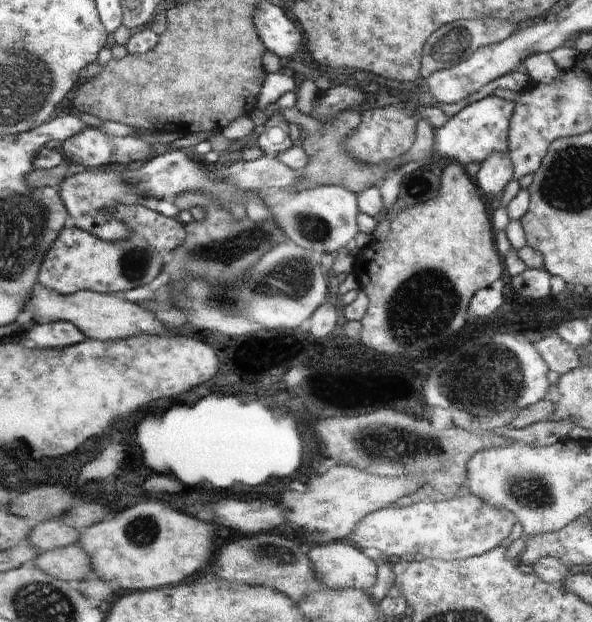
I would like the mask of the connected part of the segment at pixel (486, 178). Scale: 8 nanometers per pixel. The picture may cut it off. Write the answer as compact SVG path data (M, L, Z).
M508 150L504 153L492 152L480 164L476 181L488 194L489 200L497 201L507 183L514 178L514 162L510 159Z

